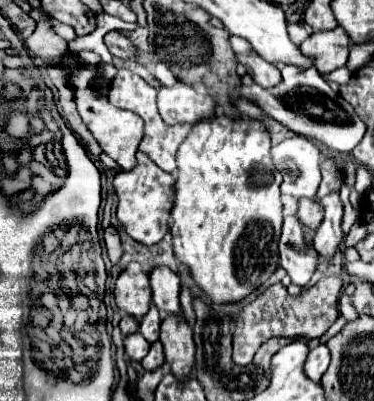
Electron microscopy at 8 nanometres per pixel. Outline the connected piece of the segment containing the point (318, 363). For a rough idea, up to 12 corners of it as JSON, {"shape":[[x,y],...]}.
{"shape":[[326,344],[314,348],[304,364],[304,372],[320,382],[330,364]]}

